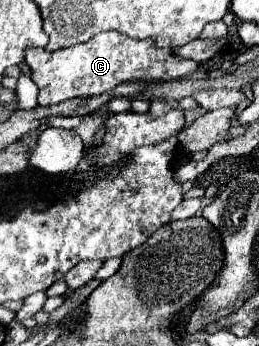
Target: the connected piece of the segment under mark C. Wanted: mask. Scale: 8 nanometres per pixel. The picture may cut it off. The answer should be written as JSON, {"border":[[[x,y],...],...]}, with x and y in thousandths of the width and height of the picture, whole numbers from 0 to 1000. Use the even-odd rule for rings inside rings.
{"border":[[[459,90],[375,95],[336,124],[220,142],[212,153],[166,136],[120,136],[97,153],[97,182],[120,199],[120,228],[151,251],[151,303],[189,309],[290,280],[351,280],[436,263],[483,234],[660,234],[730,223],[761,182],[683,165],[660,136],[606,136],[598,118],[521,118]]]}

